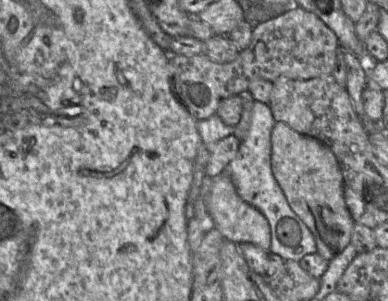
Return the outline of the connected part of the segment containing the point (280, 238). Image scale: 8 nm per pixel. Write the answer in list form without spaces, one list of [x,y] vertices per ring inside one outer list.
[[[241,94],[244,106],[234,136],[240,141],[236,157],[230,162],[226,173],[232,179],[238,195],[258,209],[268,220],[271,231],[269,253],[281,256],[285,261],[299,262],[305,255],[316,253],[313,234],[300,217],[291,209],[287,198],[276,181],[271,168],[271,133],[276,123],[269,105],[253,100],[249,94]]]

